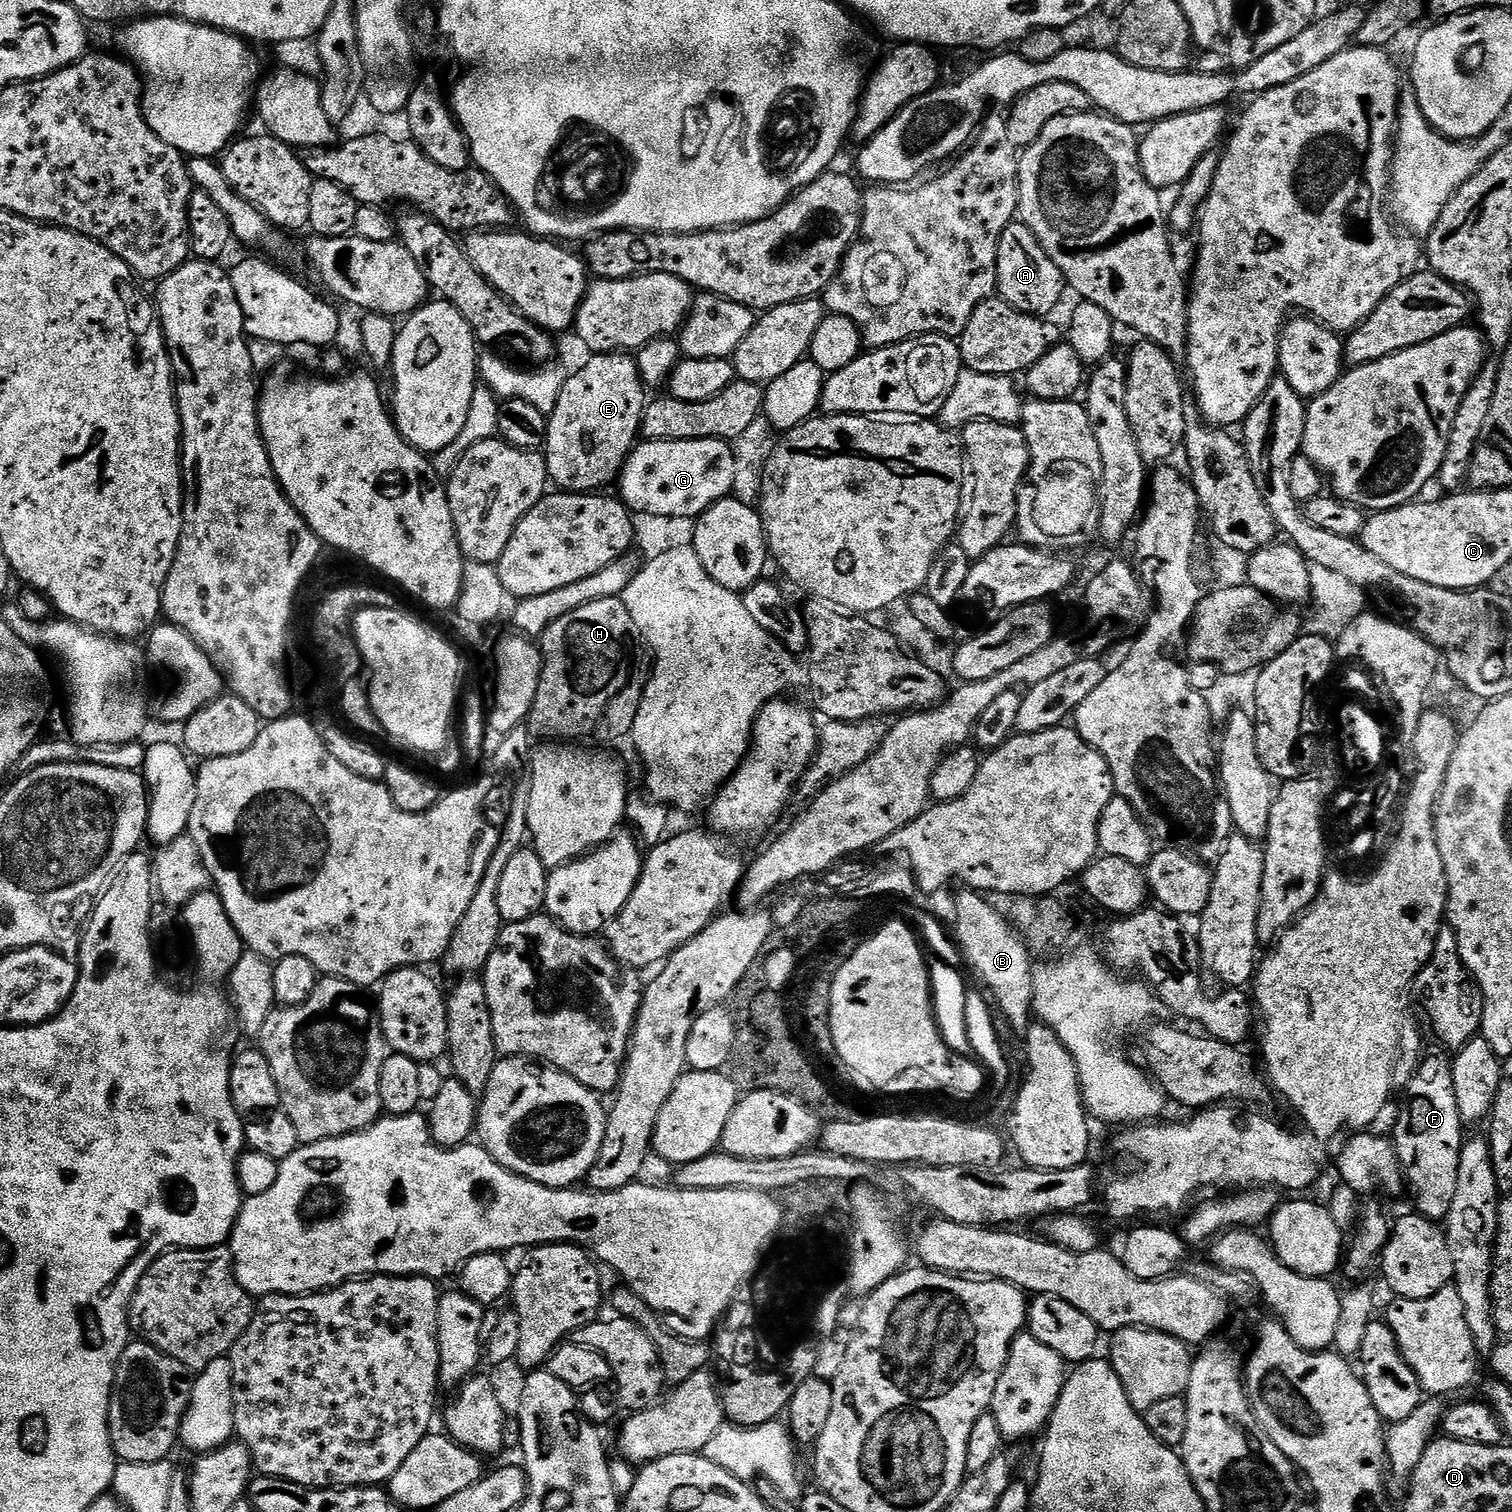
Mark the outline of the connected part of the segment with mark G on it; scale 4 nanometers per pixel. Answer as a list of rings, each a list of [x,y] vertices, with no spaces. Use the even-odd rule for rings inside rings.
[[[644,440],[637,443],[618,477],[619,499],[633,513],[666,515],[667,518],[695,518],[725,499],[735,486],[733,445],[726,440]]]

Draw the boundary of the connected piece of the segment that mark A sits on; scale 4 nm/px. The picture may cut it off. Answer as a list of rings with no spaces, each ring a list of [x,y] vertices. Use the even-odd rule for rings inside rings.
[[[1009,224],[998,242],[996,290],[999,299],[1006,301],[1011,308],[1045,318],[1053,315],[1052,311],[1059,306],[1060,299],[1063,298],[1064,292],[1066,293],[1064,276],[1025,224]]]

